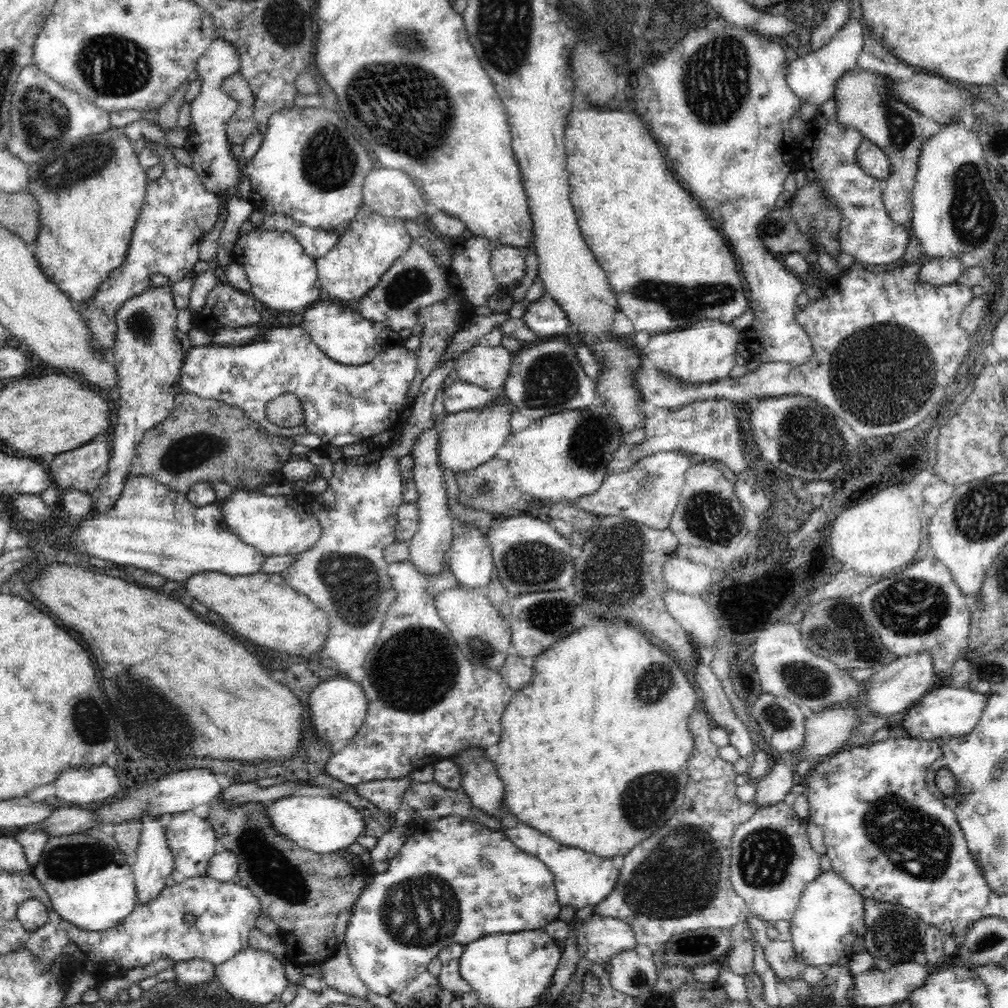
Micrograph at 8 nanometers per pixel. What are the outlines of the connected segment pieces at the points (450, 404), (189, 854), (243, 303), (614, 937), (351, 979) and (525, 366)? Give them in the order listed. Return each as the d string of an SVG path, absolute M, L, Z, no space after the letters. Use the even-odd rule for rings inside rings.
M458 380L445 388L443 404L447 414L462 412L464 409L479 409L492 404L498 394L476 384L468 384L468 381Z
M190 810L170 816L165 832L167 847L173 856L173 870L182 872L187 879L206 876L208 874L208 862L216 854L214 846L217 836L211 824Z
M224 278L206 298L206 306L193 314L193 326L216 332L218 328L240 328L260 322L256 302L248 293L234 289Z
M591 915L575 926L576 942L581 958L603 966L617 952L637 945L630 924L602 915Z
M343 941L337 944L336 952L320 966L323 980L326 981L328 987L360 998L366 998L366 994L370 994L370 989L364 985L357 972L353 970Z
M546 338L525 344L512 355L503 395L520 414L530 420L544 418L562 410L590 408L596 402L596 381L589 377L567 338Z

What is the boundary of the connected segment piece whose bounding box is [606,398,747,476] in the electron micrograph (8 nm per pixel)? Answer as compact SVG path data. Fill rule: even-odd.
M724 398L690 402L690 404L674 410L657 408L653 415L650 414L644 419L645 437L643 441L633 446L622 442L618 450L612 454L612 460L606 468L606 475L626 472L644 456L674 450L692 452L704 458L720 460L732 472L743 471L747 464L745 464L744 453L740 446L740 434L738 433L740 430L738 429L738 418L735 416L737 409L737 406L730 400Z

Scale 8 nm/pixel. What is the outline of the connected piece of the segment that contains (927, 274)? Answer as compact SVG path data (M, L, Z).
M934 257L928 259L920 268L919 282L933 286L958 284L965 268L958 257Z

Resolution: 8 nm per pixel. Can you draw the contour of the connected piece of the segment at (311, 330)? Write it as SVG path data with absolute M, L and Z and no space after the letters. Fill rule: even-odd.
M324 296L318 303L307 308L302 326L312 338L312 343L333 362L346 366L364 364L372 360L388 344L404 344L405 341L400 334L392 331L392 328L387 328L383 323L364 319L350 306L338 306L332 302L334 300Z

